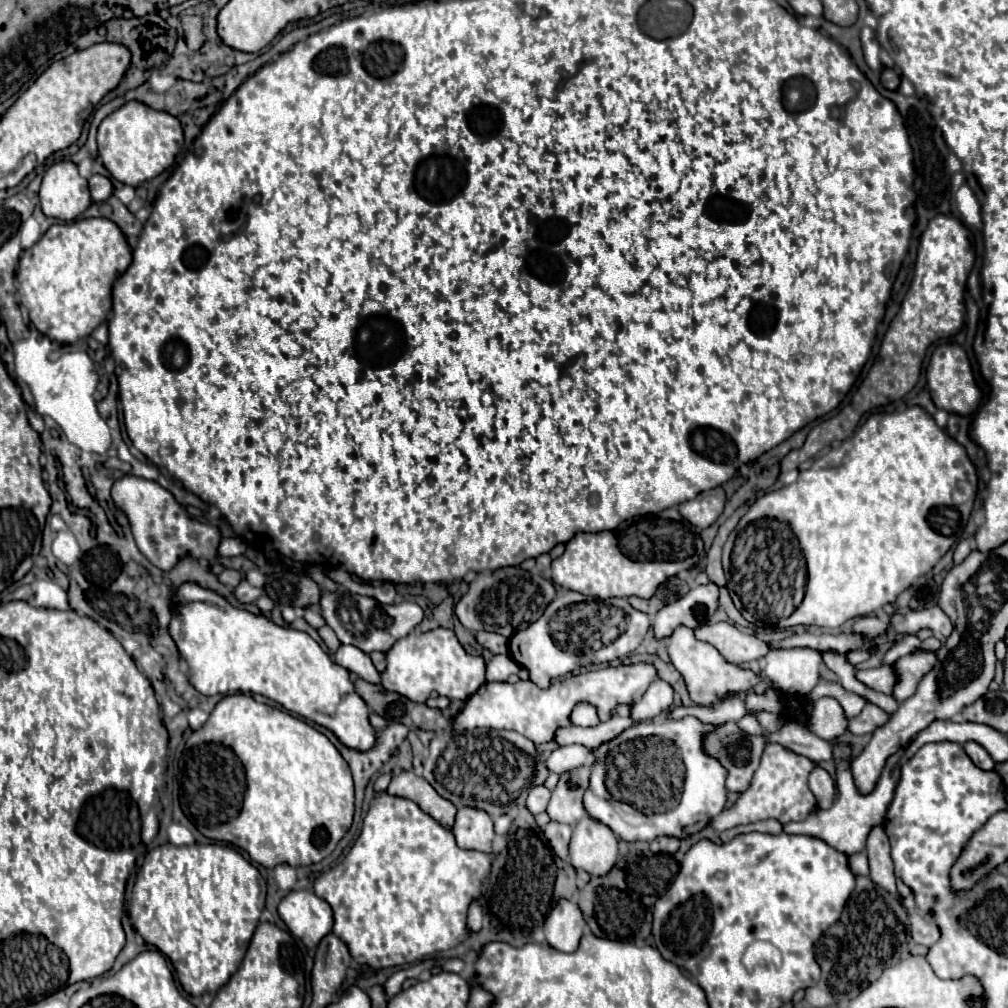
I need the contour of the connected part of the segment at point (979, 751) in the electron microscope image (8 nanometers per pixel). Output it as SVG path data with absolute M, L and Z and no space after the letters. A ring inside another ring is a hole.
M966 742L964 744L964 750L966 750L966 754L970 756L970 760L978 768L982 768L982 770L992 770L994 768L994 760L990 758L990 754L978 742Z

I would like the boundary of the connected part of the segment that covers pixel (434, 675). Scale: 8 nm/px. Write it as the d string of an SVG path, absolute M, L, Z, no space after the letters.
M436 628L432 632L426 632L420 638L416 638L416 634L410 634L410 636L398 640L392 646L392 650L386 654L386 660L388 660L388 664L386 664L386 672L382 674L382 686L390 692L406 696L412 702L426 702L426 698L430 696L432 690L436 690L440 696L446 696L450 700L466 700L468 696L472 696L486 682L484 658L466 654L466 650L456 640L454 632L444 630L444 628Z

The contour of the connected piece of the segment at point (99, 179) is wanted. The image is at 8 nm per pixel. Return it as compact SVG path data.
M92 176L90 180L90 194L94 202L104 202L112 196L112 182L106 176Z

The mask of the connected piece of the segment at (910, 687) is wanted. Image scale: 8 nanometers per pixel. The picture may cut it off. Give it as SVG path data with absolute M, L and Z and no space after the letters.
M908 654L896 660L894 672L898 682L894 686L894 698L898 702L904 702L914 696L918 682L936 666L936 662L936 654Z

